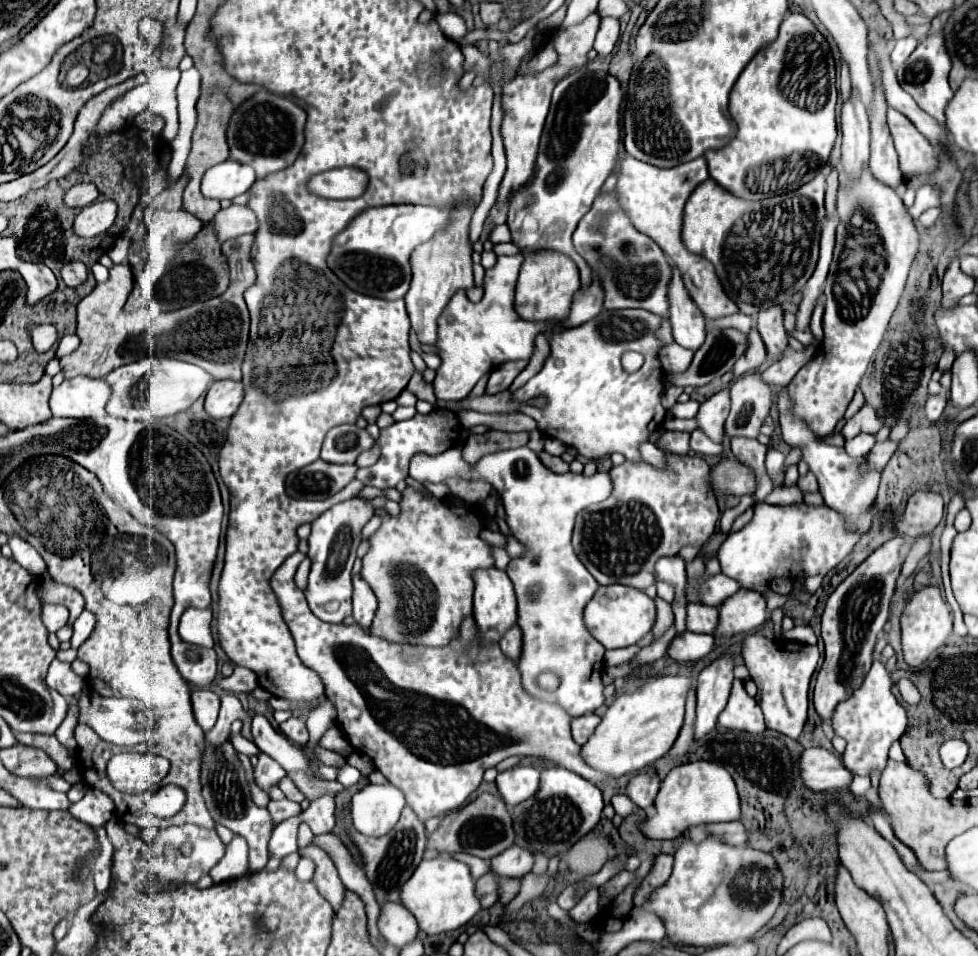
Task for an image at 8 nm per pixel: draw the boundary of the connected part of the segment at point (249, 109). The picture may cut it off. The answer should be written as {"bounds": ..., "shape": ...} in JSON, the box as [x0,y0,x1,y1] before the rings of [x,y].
{"bounds":[227,91,305,179],"shape":[[[257,91],[249,99],[245,99],[231,115],[227,125],[227,143],[229,157],[251,165],[255,175],[261,179],[273,171],[281,171],[289,167],[303,147],[303,127],[305,127],[305,111],[299,109],[285,97],[271,95],[267,91]]]}

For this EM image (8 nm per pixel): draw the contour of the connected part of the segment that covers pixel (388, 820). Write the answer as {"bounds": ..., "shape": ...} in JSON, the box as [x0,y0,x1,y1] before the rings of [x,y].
{"bounds":[351,783,405,837],"shape":[[[369,783],[351,799],[351,821],[359,833],[383,837],[399,821],[403,807],[405,795],[395,785]]]}

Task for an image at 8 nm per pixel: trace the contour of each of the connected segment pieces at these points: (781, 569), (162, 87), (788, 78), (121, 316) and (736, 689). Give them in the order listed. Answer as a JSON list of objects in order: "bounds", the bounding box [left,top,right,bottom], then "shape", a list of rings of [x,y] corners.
[{"bounds":[717,501,875,589],"shape":[[[873,501],[873,505],[865,511],[865,513],[861,513],[859,515],[859,519],[855,521],[855,527],[853,529],[849,529],[847,527],[847,519],[841,515],[841,513],[837,513],[837,511],[833,511],[831,507],[827,507],[825,503],[823,505],[807,505],[807,503],[795,503],[795,505],[769,505],[769,503],[755,503],[755,515],[753,515],[753,519],[743,527],[743,529],[739,529],[737,533],[731,533],[727,539],[725,539],[725,543],[721,545],[721,549],[719,549],[719,555],[717,555],[717,559],[719,559],[719,563],[721,563],[721,569],[723,569],[723,573],[725,575],[729,575],[729,577],[735,577],[735,581],[743,587],[743,589],[755,589],[757,585],[763,585],[763,583],[771,583],[773,579],[799,579],[799,577],[813,577],[813,575],[827,575],[831,569],[835,569],[851,551],[853,551],[853,547],[857,545],[857,541],[861,539],[861,535],[865,535],[867,533],[867,527],[871,527],[871,523],[873,523],[873,507],[875,507],[875,501]]]},{"bounds":[149,69,179,141],"shape":[[[157,69],[149,75],[149,85],[155,93],[155,101],[151,105],[151,111],[161,115],[165,119],[163,137],[167,141],[177,135],[177,99],[175,99],[175,87],[179,83],[179,69]]]},{"bounds":[705,13,837,201],"shape":[[[789,13],[781,23],[779,37],[773,43],[769,43],[765,49],[761,49],[749,61],[749,65],[743,69],[743,73],[739,75],[737,83],[731,89],[729,113],[737,123],[737,135],[725,147],[707,151],[705,159],[709,165],[711,179],[715,179],[721,187],[731,191],[733,195],[743,199],[753,199],[753,201],[771,195],[779,183],[781,173],[789,175],[789,171],[797,171],[799,167],[803,167],[803,183],[811,181],[819,173],[819,169],[827,163],[827,157],[837,137],[835,101],[837,101],[835,63],[833,63],[827,41],[821,37],[821,33],[805,15]]]},{"bounds":[61,265,155,379],"shape":[[[115,265],[109,269],[111,275],[105,283],[97,285],[91,295],[87,295],[76,307],[77,326],[76,335],[81,339],[81,345],[71,353],[61,357],[61,371],[67,379],[77,375],[85,377],[103,377],[111,373],[115,367],[133,363],[143,359],[145,355],[155,353],[153,335],[149,335],[147,347],[133,347],[131,345],[131,313],[125,313],[123,307],[131,293],[133,275],[129,265]]]},{"bounds":[719,679,765,733],"shape":[[[739,679],[733,681],[729,703],[719,715],[719,725],[725,729],[747,731],[747,733],[763,733],[765,731],[761,707],[757,705],[757,701],[753,697],[747,695],[743,681],[739,681]]]}]

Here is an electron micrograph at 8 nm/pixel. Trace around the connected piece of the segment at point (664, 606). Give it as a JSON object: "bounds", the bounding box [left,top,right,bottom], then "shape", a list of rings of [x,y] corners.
{"bounds":[651,597,673,639],"shape":[[[655,597],[655,607],[657,607],[657,619],[655,619],[655,627],[651,629],[653,633],[653,639],[661,637],[673,623],[673,609],[671,609],[671,603],[663,601],[661,597]]]}

